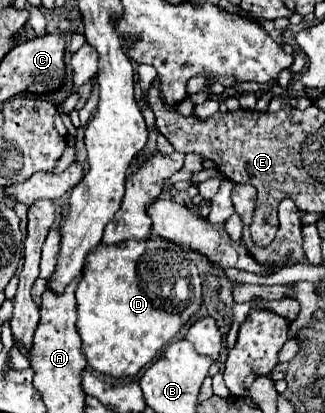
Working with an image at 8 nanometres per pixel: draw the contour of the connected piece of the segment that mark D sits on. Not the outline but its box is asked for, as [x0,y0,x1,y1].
[75,238,203,378]

